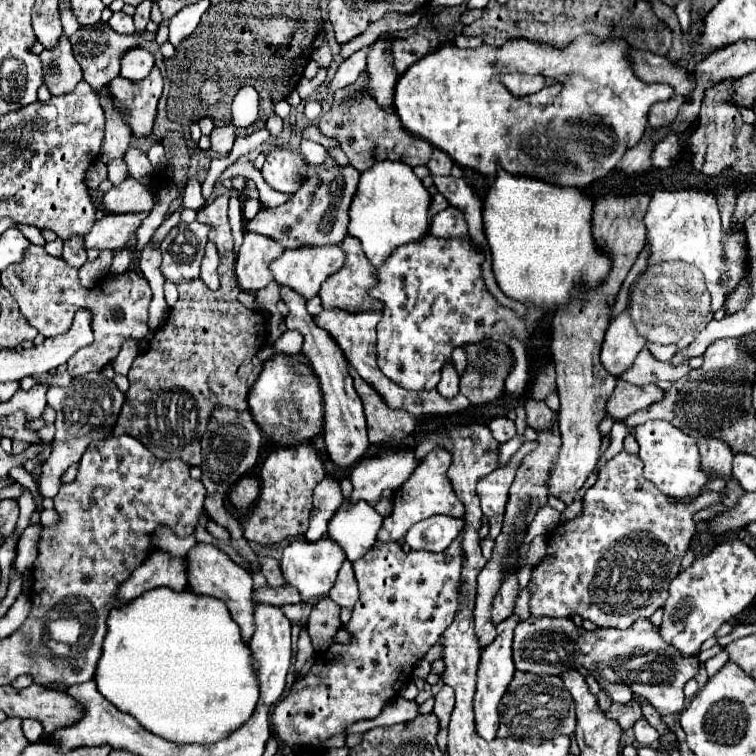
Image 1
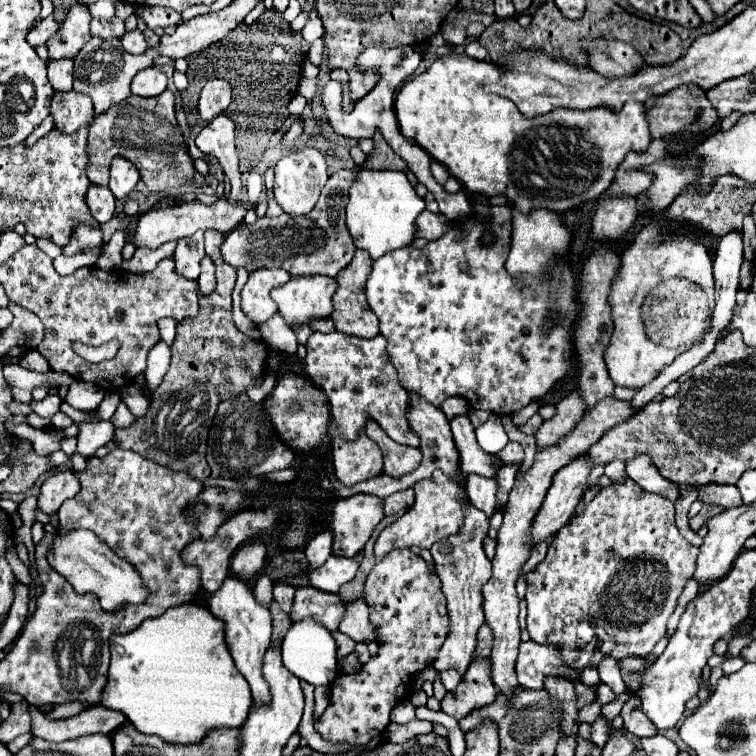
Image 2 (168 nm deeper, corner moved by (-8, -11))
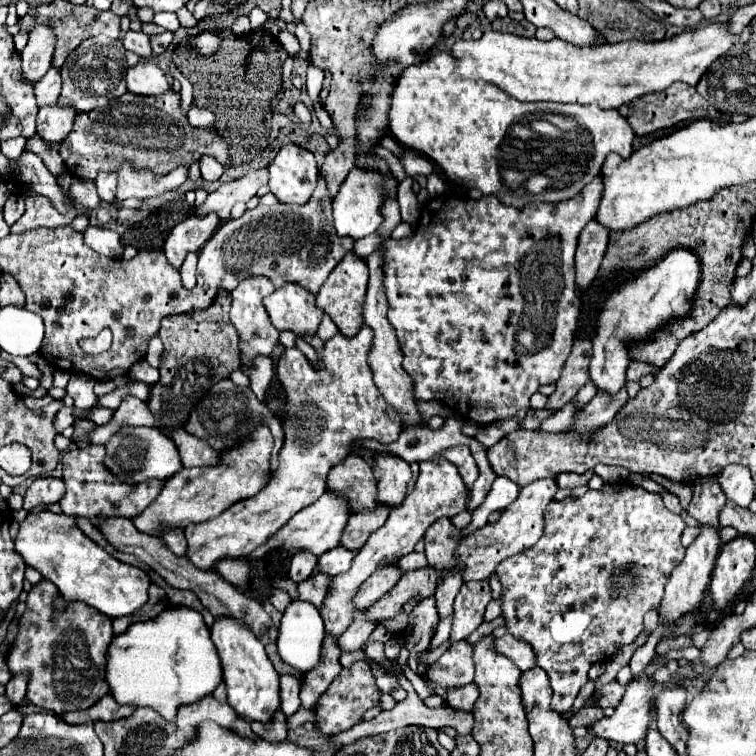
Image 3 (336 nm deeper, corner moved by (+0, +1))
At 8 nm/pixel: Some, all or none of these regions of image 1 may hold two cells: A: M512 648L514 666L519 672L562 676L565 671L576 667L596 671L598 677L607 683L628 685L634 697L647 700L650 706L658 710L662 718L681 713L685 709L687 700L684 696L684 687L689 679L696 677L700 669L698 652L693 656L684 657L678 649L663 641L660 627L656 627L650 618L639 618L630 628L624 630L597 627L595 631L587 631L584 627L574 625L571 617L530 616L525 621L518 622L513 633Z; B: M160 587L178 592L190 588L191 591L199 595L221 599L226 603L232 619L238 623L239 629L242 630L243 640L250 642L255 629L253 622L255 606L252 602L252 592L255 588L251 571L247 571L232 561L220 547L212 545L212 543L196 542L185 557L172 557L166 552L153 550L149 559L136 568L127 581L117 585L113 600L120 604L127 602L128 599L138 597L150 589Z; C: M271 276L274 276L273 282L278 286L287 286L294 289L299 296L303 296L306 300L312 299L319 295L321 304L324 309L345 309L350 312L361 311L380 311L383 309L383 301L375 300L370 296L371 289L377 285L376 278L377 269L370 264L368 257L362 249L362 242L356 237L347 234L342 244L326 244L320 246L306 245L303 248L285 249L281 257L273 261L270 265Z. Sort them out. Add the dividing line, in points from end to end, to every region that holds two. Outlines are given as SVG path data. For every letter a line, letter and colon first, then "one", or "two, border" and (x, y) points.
A: one
B: two, border (185, 557), (184, 564), (188, 587)
C: two, border (341, 244), (340, 247), (345, 255), (343, 264), (321, 283), (319, 294)

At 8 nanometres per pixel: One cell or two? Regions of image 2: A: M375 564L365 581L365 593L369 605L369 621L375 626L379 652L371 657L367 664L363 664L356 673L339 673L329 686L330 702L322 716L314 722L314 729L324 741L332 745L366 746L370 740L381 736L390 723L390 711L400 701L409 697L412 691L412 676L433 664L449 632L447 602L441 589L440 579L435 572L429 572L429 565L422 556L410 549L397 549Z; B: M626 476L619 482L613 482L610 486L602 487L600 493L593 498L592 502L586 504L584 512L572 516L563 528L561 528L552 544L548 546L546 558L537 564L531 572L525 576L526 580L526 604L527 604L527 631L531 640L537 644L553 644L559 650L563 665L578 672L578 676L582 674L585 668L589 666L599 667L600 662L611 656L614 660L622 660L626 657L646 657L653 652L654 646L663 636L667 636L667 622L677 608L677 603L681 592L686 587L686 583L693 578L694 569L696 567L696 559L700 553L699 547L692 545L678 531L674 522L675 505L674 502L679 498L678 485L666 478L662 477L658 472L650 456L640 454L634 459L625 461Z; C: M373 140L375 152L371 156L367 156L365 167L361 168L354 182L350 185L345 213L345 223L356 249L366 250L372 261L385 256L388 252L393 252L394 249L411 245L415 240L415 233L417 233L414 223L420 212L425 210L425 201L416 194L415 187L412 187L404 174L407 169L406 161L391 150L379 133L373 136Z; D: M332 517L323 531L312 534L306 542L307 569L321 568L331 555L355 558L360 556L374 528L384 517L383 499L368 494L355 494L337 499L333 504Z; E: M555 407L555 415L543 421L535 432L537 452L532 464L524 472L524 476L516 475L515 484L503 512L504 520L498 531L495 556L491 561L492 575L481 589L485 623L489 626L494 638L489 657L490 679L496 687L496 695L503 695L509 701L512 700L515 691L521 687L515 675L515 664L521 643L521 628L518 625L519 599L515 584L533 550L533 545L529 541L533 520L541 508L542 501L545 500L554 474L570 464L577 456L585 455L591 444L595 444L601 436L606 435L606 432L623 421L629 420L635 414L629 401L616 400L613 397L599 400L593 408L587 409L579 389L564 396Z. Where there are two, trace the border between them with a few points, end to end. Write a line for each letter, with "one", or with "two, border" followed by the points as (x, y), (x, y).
A: one
B: two, border (626, 476), (647, 491), (658, 493), (673, 503)
C: two, border (364, 167), (396, 169), (403, 172)
D: two, border (326, 528), (331, 532), (332, 536), (332, 554)
E: two, border (587, 409), (573, 427), (559, 440), (549, 446), (537, 449)

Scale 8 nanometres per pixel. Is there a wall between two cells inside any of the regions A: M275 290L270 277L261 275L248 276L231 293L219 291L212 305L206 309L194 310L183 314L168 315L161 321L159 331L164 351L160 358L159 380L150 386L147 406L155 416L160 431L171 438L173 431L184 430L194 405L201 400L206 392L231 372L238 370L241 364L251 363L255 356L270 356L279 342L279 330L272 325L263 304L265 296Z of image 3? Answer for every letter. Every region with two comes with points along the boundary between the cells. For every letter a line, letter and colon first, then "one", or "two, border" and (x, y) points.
A: two, border (231, 293), (228, 313), (229, 319), (238, 334), (239, 356), (242, 363)

